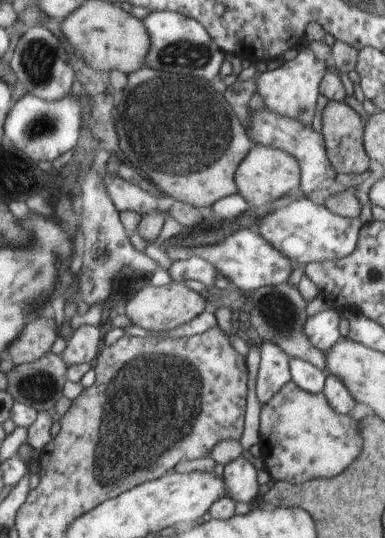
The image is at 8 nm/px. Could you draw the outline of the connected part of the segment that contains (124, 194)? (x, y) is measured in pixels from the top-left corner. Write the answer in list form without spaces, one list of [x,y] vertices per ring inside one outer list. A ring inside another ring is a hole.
[[[107,171],[105,173],[102,173],[101,180],[102,183],[106,184],[107,192],[109,193],[109,196],[111,197],[115,208],[117,208],[119,212],[135,211],[136,213],[139,213],[141,216],[143,216],[158,210],[157,196],[155,196],[155,194],[144,191],[137,184],[133,185],[118,176],[116,178],[111,178],[109,177]]]

